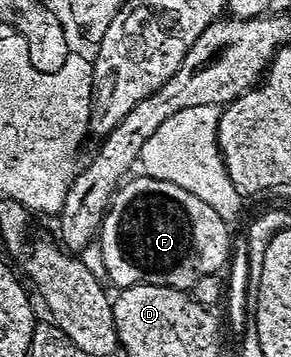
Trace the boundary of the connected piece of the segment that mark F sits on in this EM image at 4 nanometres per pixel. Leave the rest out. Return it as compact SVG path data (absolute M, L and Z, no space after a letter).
M138 177L124 181L116 190L103 217L103 224L99 227L97 245L103 257L103 274L111 277L115 288L153 284L174 290L194 291L197 280L210 274L219 274L228 265L233 237L232 231L227 231L230 230L229 224L221 220L221 216L217 216L217 212L213 212L205 200L193 196L193 192L185 192L185 188L169 184L169 180Z

